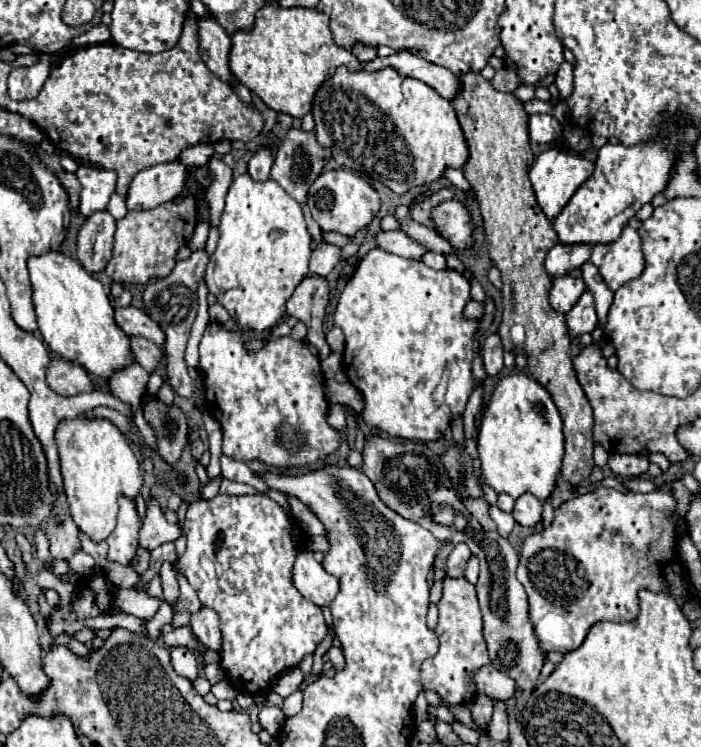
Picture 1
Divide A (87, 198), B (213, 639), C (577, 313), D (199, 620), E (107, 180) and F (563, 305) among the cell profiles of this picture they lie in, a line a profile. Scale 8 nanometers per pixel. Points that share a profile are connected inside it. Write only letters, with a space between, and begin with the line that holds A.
A E
B D
C
F

